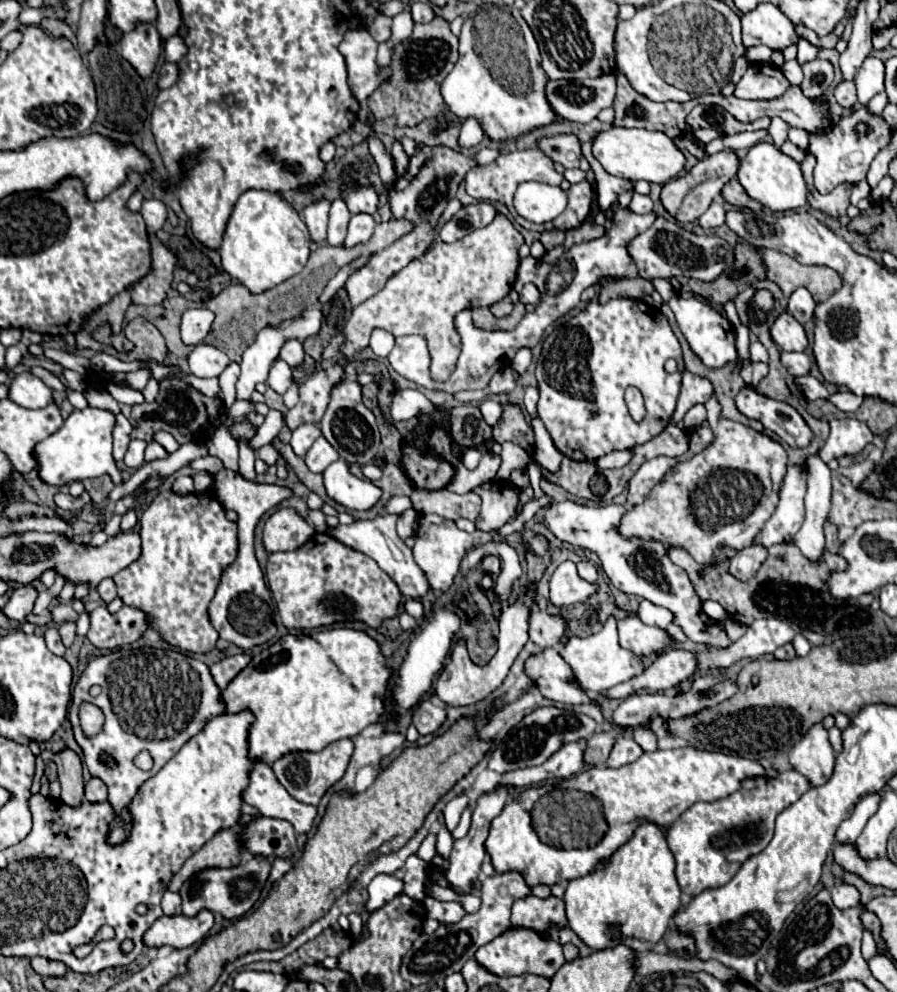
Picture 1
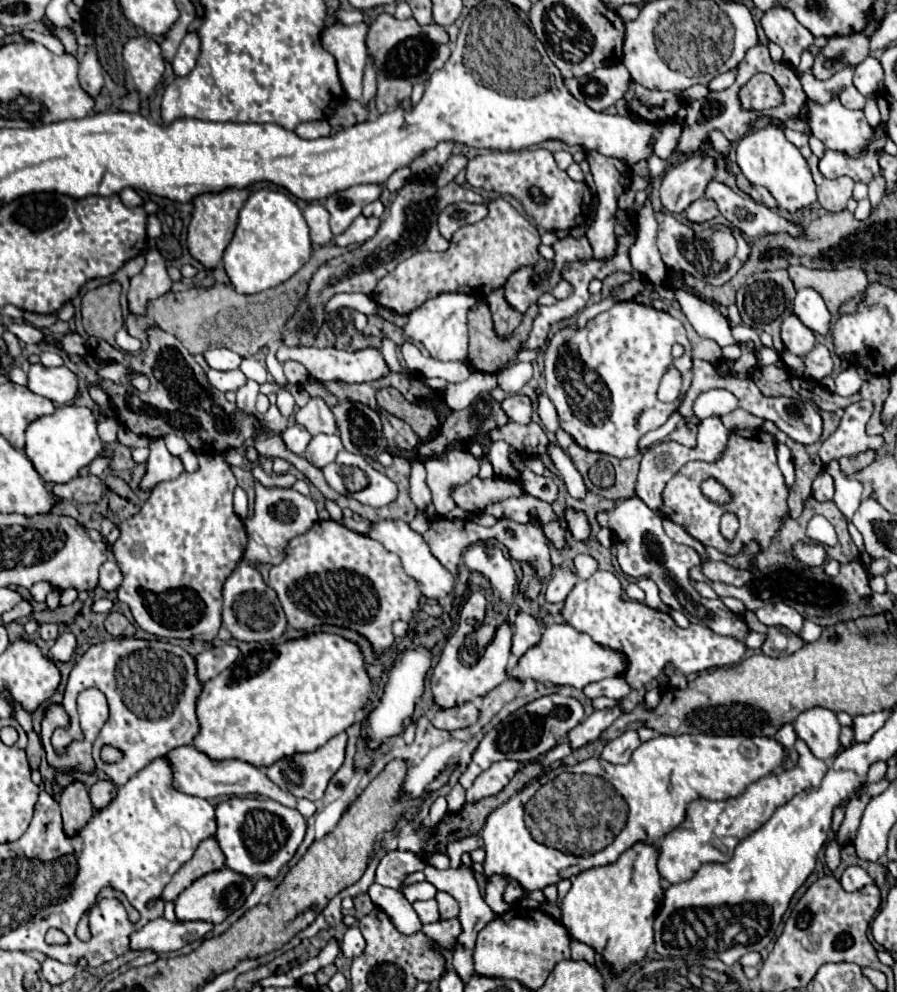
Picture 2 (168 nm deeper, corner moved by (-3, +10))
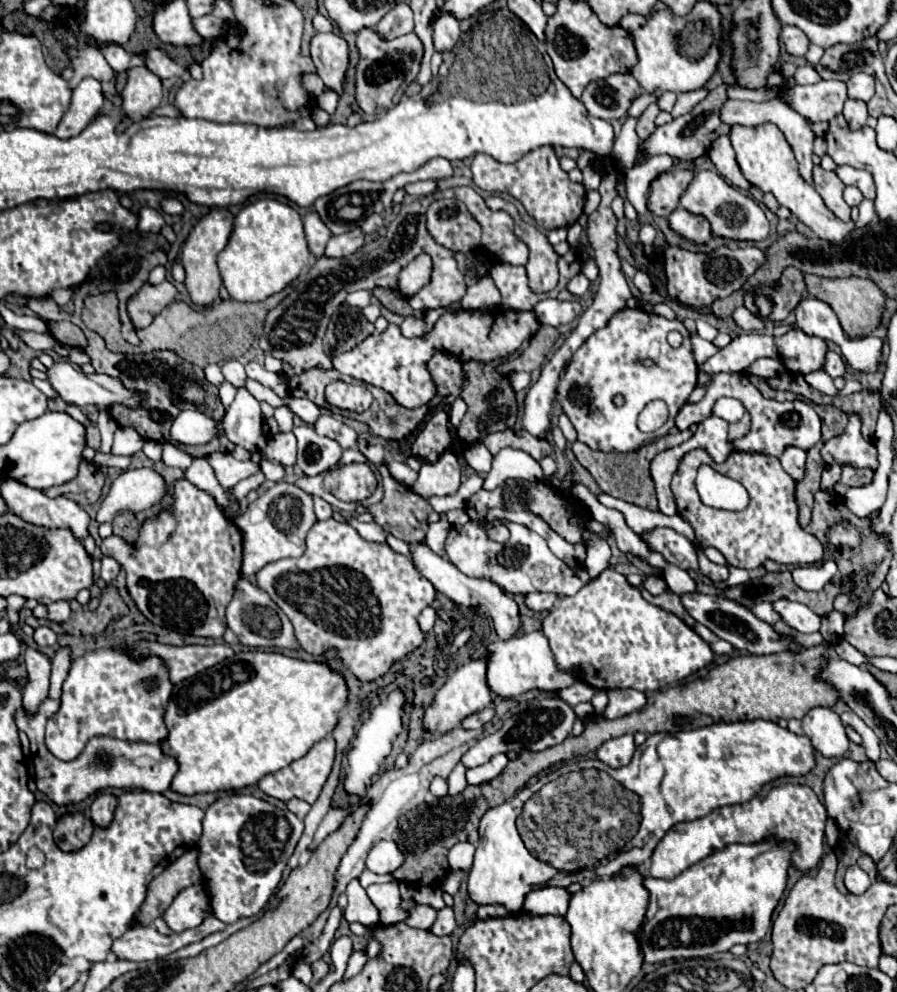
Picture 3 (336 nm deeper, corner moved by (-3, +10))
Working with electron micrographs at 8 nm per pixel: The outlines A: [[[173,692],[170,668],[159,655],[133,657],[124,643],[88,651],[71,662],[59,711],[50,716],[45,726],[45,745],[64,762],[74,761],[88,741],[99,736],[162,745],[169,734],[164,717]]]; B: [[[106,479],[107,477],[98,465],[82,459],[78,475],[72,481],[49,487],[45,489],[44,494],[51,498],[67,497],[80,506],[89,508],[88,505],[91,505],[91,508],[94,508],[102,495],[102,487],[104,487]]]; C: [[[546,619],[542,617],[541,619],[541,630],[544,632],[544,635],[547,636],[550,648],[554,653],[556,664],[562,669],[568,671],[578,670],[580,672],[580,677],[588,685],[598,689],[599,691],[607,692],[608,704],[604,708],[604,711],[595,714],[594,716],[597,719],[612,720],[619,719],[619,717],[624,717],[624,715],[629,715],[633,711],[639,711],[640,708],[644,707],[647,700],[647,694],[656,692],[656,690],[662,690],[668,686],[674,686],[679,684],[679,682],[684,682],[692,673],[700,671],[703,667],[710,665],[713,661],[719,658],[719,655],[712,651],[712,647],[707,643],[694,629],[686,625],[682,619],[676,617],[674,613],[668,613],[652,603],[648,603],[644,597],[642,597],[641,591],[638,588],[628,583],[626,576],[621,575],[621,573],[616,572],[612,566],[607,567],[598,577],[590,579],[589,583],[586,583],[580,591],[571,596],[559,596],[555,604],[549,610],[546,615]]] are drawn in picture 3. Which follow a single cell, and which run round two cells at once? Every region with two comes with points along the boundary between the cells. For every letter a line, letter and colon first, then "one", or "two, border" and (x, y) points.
A: one
B: one
C: two, border (607, 692), (610, 688), (628, 687), (635, 688), (646, 694)

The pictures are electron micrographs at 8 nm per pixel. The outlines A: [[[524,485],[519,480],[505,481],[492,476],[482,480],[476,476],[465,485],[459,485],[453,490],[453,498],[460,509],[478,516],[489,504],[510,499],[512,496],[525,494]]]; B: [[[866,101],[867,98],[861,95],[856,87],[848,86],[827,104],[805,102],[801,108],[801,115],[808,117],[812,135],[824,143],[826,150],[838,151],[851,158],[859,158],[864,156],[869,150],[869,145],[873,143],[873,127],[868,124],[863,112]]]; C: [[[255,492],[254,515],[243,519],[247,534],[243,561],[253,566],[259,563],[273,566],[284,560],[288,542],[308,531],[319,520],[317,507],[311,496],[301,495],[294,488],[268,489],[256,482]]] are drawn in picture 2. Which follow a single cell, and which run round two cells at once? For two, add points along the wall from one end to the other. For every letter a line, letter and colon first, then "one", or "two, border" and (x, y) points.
A: one
B: two, border (836, 98), (848, 108), (862, 110)
C: one

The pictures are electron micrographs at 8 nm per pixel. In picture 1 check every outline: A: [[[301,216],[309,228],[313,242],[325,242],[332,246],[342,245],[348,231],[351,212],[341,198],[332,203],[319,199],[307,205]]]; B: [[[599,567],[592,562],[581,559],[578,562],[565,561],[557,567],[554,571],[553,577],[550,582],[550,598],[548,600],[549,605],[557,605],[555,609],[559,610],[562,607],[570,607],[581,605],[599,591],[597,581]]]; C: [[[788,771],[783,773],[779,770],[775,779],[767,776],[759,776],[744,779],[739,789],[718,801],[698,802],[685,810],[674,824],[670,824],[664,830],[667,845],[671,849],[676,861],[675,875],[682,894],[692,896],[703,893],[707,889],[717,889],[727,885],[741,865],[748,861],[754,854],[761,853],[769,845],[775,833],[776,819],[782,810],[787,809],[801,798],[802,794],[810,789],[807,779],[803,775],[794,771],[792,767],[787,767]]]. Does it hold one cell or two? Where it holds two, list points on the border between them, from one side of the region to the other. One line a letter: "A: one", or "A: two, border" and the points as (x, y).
A: two, border (330, 203), (327, 213), (325, 241)
B: two, border (576, 562), (577, 572), (586, 580), (594, 583)
C: one

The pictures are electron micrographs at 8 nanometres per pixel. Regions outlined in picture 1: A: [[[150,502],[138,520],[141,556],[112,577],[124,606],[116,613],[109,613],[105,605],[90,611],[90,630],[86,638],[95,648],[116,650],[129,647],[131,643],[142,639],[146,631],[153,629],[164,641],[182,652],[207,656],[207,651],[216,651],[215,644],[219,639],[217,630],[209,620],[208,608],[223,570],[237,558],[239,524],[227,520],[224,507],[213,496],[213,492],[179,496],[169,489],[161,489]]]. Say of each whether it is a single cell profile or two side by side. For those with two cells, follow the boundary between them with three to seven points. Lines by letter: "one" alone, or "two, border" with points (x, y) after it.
A: two, border (124, 605), (127, 604), (140, 608), (146, 612), (152, 619), (152, 628)

